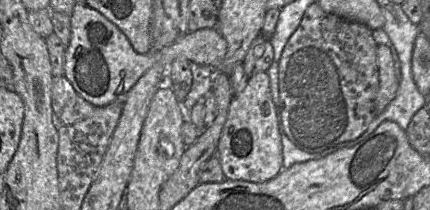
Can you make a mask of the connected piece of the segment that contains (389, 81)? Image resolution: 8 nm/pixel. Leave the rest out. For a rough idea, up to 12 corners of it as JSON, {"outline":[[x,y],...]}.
{"outline":[[378,45],[378,115],[395,98],[399,80],[391,49]]}

